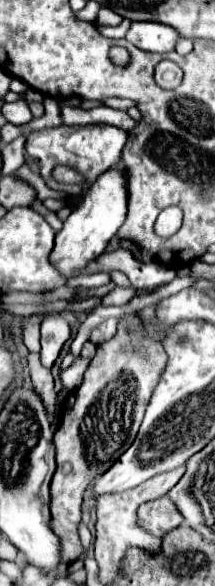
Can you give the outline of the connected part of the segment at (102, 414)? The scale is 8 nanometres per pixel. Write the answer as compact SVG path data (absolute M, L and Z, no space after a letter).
M121 321L117 335L97 347L97 355L89 363L81 387L65 397L61 423L55 431L57 469L51 479L51 527L61 537L63 563L67 565L85 555L85 547L77 533L83 493L97 475L103 475L131 447L151 391L155 383L159 383L159 375L167 361L167 353L159 341L143 333L135 341L131 339L131 331L133 323Z

